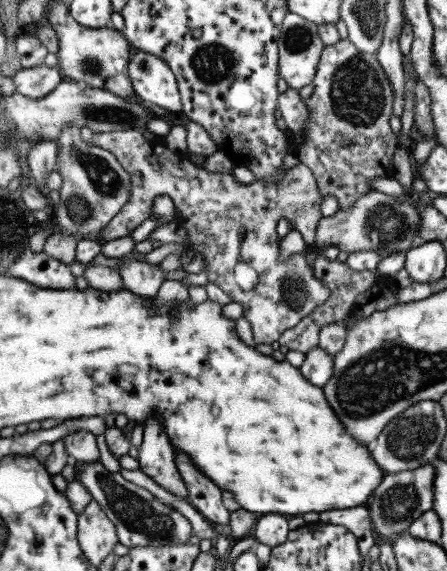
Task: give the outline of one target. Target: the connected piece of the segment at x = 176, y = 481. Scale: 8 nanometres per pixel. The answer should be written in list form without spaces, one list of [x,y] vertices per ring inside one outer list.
[[[149,415],[137,450],[139,470],[168,493],[187,500],[187,489],[176,471],[174,449],[164,433],[161,417]]]

